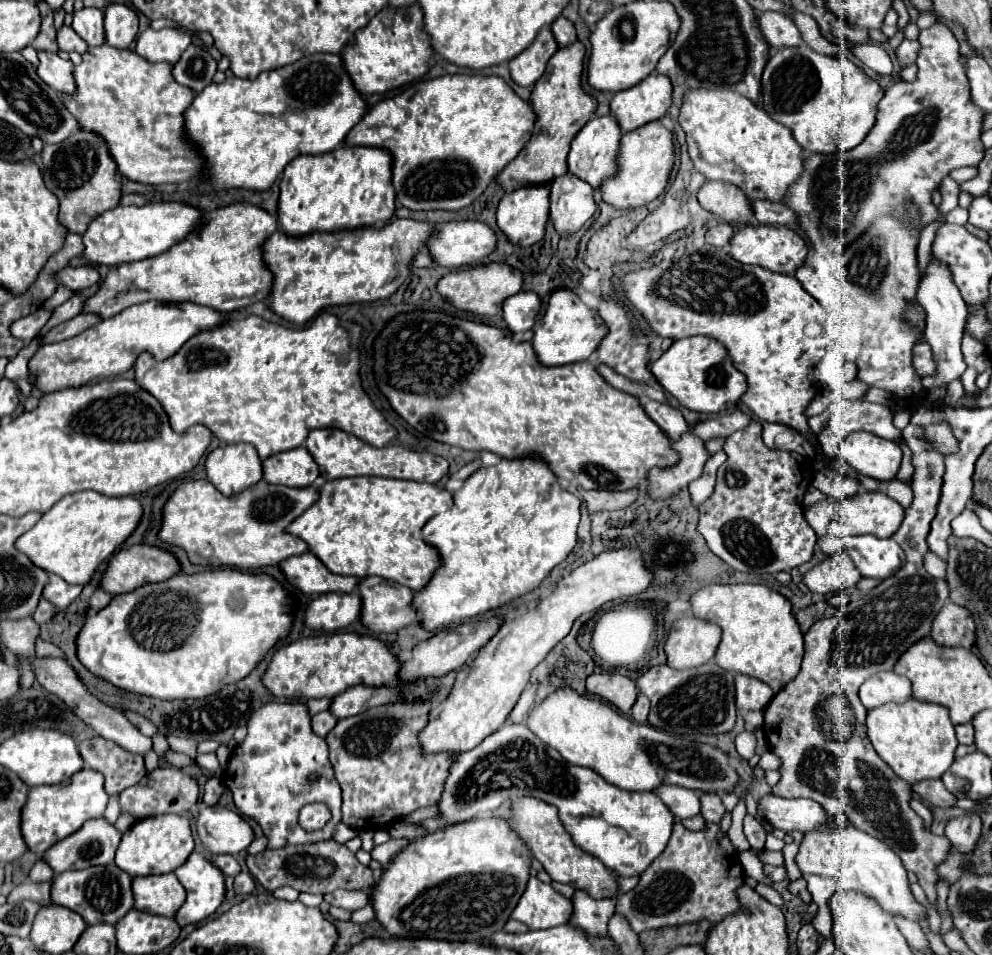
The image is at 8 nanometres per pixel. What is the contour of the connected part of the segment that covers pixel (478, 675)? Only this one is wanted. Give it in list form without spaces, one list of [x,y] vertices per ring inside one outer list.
[[[618,548],[618,550],[602,552],[594,560],[578,566],[574,572],[570,572],[568,576],[564,576],[560,580],[558,588],[548,598],[540,600],[536,608],[528,610],[520,618],[516,618],[512,622],[506,622],[500,628],[500,632],[478,652],[476,660],[468,668],[462,668],[458,672],[458,678],[454,682],[452,694],[442,704],[438,704],[434,710],[430,710],[428,724],[420,732],[420,748],[422,748],[422,754],[440,754],[440,752],[462,754],[462,752],[468,752],[468,750],[476,748],[486,736],[490,736],[492,732],[496,732],[506,722],[508,714],[512,712],[512,708],[518,702],[520,692],[528,684],[528,676],[530,676],[532,668],[536,664],[540,664],[544,660],[544,656],[570,632],[570,626],[572,626],[572,622],[578,616],[582,616],[586,612],[594,612],[594,610],[598,610],[606,602],[642,594],[652,584],[654,584],[654,574],[646,568],[644,556],[642,556],[642,550],[640,548],[634,548],[634,550],[632,548]]]

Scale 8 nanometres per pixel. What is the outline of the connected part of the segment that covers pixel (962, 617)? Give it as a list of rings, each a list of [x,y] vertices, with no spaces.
[[[946,602],[932,622],[930,636],[942,646],[974,646],[974,622],[968,610]]]

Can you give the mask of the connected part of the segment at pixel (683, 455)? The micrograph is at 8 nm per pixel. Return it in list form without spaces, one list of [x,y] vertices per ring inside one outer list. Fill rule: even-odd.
[[[688,430],[686,434],[682,434],[680,440],[672,444],[672,448],[680,454],[680,462],[672,468],[658,468],[648,474],[648,482],[654,486],[650,486],[648,492],[654,498],[676,494],[680,488],[688,486],[688,482],[696,480],[702,474],[702,468],[710,458],[710,452],[706,450],[706,444],[700,440],[702,438]]]

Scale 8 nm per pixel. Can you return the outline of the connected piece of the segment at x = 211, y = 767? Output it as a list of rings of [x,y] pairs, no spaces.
[[[210,752],[210,754],[198,754],[196,756],[196,762],[202,766],[202,768],[206,768],[208,772],[218,772],[220,770],[220,762],[218,762],[218,758],[216,758],[216,754],[214,752]]]

